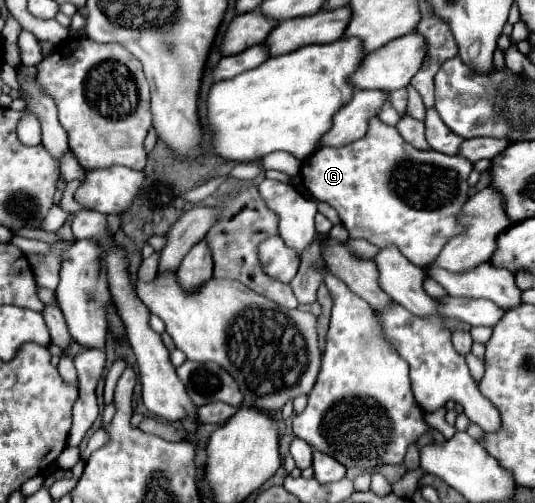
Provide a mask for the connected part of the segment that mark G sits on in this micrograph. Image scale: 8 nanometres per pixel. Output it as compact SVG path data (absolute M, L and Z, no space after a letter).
M372 118L364 138L340 148L324 146L316 150L304 160L300 176L304 188L310 192L312 198L330 204L338 212L340 222L350 232L350 238L364 238L378 248L392 242L412 264L426 268L436 260L436 256L450 238L464 232L464 226L458 222L458 214L468 202L470 172L470 160L462 156L440 154L436 150L418 150L404 142L402 136L394 130L394 126Z

